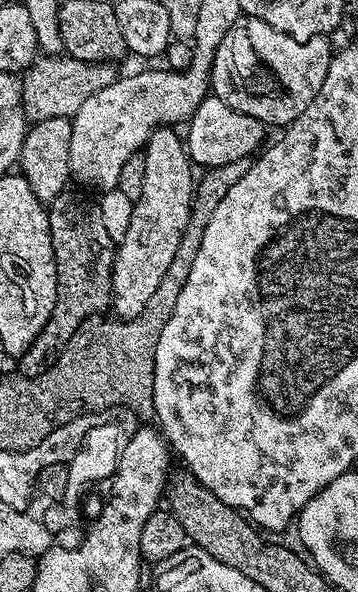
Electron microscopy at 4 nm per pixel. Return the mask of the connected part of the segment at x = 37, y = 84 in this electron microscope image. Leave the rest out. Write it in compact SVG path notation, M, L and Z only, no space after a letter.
M41 54L33 62L33 67L24 73L21 80L21 104L26 117L36 122L47 118L72 118L83 102L96 91L111 86L119 76L112 63L92 64L76 60L68 54Z

